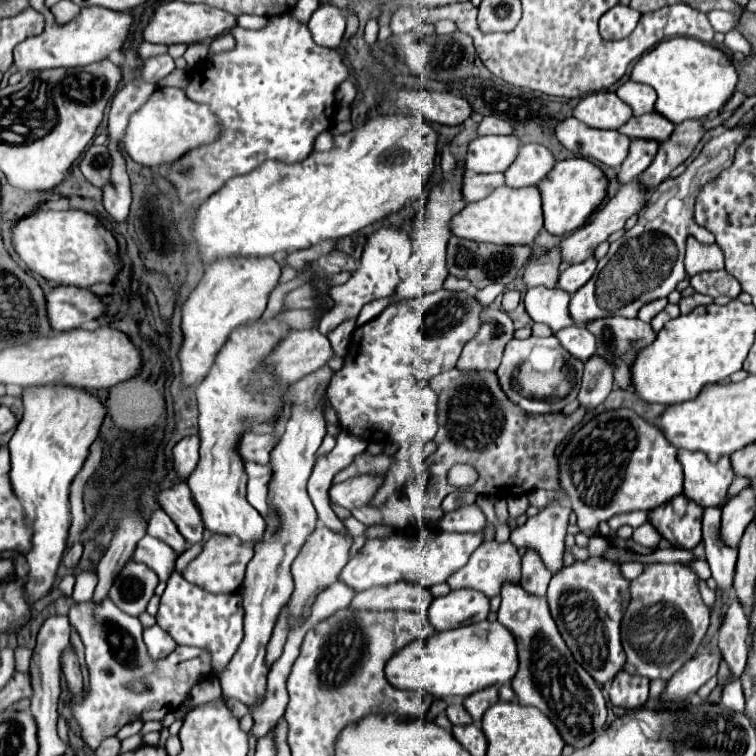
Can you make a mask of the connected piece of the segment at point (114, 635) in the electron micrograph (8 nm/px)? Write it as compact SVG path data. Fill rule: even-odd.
M105 598L101 602L81 602L71 606L69 622L79 632L85 646L85 662L89 668L89 688L73 706L73 720L81 728L85 744L95 750L101 740L115 736L121 730L121 712L123 726L135 720L161 720L167 712L177 710L185 700L189 690L205 680L211 672L207 652L191 646L177 646L171 652L171 658L153 662L147 658L147 648L139 638L141 622L139 618L127 616L115 604ZM133 680L145 680L149 690L145 694L133 694L127 690L127 684Z

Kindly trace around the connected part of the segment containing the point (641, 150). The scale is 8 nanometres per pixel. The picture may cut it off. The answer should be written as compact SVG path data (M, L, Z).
M631 140L629 156L619 170L619 180L623 184L633 182L633 178L637 178L653 162L657 148L659 148L657 140Z

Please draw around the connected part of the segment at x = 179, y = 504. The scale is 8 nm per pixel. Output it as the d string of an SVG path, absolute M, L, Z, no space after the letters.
M185 482L161 490L157 494L157 504L169 514L169 518L175 522L177 530L181 532L181 536L187 540L189 546L203 540L205 528Z

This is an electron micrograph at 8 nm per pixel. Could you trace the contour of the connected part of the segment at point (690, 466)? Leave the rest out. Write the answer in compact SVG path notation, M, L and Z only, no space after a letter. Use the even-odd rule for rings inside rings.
M679 450L677 458L685 472L683 494L703 508L723 506L735 478L729 456L723 456L717 464L713 464L703 452Z

